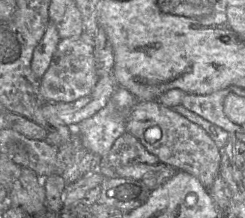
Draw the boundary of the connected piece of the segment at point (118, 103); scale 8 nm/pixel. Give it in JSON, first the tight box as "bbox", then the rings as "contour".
{"bbox":[71,86,136,161],"contour":[[[118,86],[106,106],[77,124],[76,127],[71,128],[76,130],[82,145],[86,149],[107,161],[107,155],[114,142],[126,132],[126,118],[136,101],[136,98],[127,89]]]}

